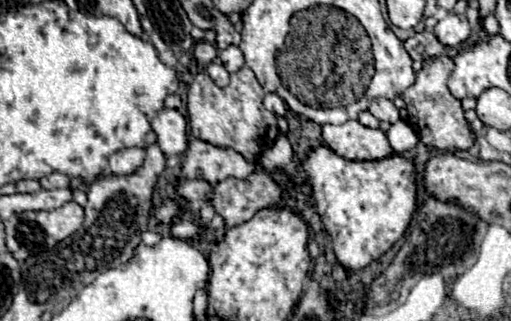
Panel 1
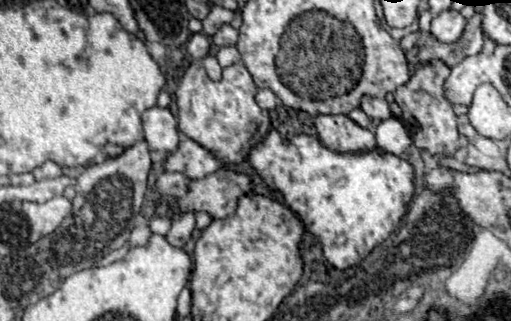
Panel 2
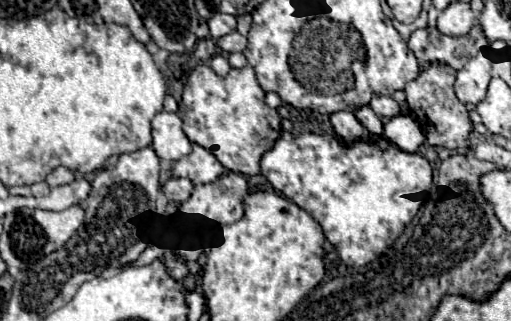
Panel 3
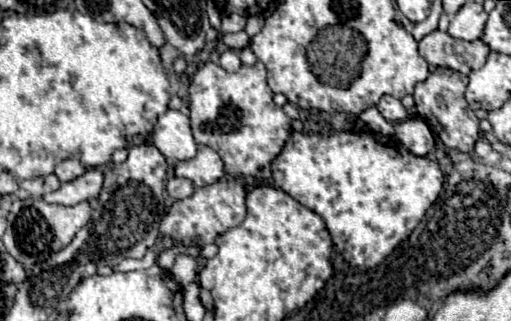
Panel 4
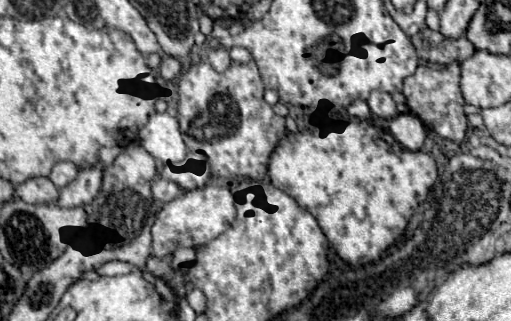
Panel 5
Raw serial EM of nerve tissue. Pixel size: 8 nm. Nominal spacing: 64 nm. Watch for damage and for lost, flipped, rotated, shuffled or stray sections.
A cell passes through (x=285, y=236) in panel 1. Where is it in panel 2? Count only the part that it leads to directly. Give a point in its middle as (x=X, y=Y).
(x=245, y=264)

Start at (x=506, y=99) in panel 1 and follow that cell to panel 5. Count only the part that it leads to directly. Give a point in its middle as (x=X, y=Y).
(x=510, y=124)

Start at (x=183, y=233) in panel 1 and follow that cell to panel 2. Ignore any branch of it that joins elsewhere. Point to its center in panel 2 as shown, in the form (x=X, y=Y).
(x=159, y=225)

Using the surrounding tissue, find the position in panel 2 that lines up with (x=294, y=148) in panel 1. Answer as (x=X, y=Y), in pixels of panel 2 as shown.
(x=282, y=141)

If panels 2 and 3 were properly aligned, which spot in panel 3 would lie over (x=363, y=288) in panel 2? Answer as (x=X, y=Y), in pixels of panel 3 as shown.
(x=378, y=287)

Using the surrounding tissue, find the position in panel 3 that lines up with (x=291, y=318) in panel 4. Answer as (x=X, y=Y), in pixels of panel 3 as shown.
(x=287, y=317)

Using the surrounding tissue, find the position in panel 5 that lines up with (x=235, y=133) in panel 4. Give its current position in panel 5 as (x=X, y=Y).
(x=226, y=133)

